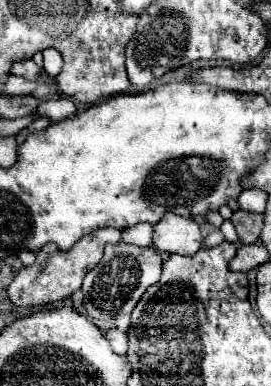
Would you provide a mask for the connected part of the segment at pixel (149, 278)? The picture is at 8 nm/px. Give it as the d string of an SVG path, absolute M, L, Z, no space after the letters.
M127 243L105 245L105 255L101 263L87 273L81 291L85 295L85 309L89 317L101 319L101 313L131 313L141 295L159 281L161 275L161 255L153 247L135 247Z

